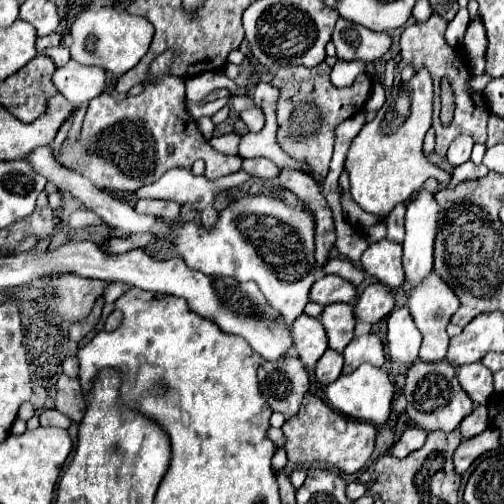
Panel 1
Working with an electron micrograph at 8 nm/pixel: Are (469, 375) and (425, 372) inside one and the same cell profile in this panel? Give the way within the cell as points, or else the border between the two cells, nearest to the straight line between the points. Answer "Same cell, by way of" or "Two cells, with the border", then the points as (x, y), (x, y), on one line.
Two cells, with the border (457, 370), (457, 376), (460, 385), (462, 386), (462, 389), (464, 389), (464, 391), (468, 394), (468, 397), (474, 402), (475, 406)

